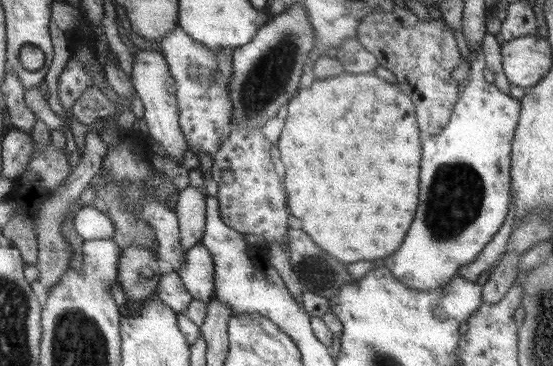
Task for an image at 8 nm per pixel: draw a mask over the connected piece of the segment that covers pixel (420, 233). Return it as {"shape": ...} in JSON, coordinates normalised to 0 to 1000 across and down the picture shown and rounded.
{"shape":[[[875,134],[857,145],[850,167],[850,194],[850,227],[843,232],[807,358],[767,391],[759,571],[734,658],[716,686],[716,697],[702,708],[702,730],[712,740],[712,751],[720,751],[727,773],[738,773],[745,790],[756,795],[788,795],[814,773],[821,757],[828,757],[832,730],[854,719],[872,691],[872,680],[886,664],[890,642],[901,631],[919,582],[919,533],[926,522],[919,516],[919,505],[926,500],[926,484],[919,484],[919,467],[926,467],[922,391],[926,369],[933,369],[929,347],[937,347],[933,331],[937,303],[944,303],[944,276],[904,254],[901,238],[882,221],[882,161]]]}

